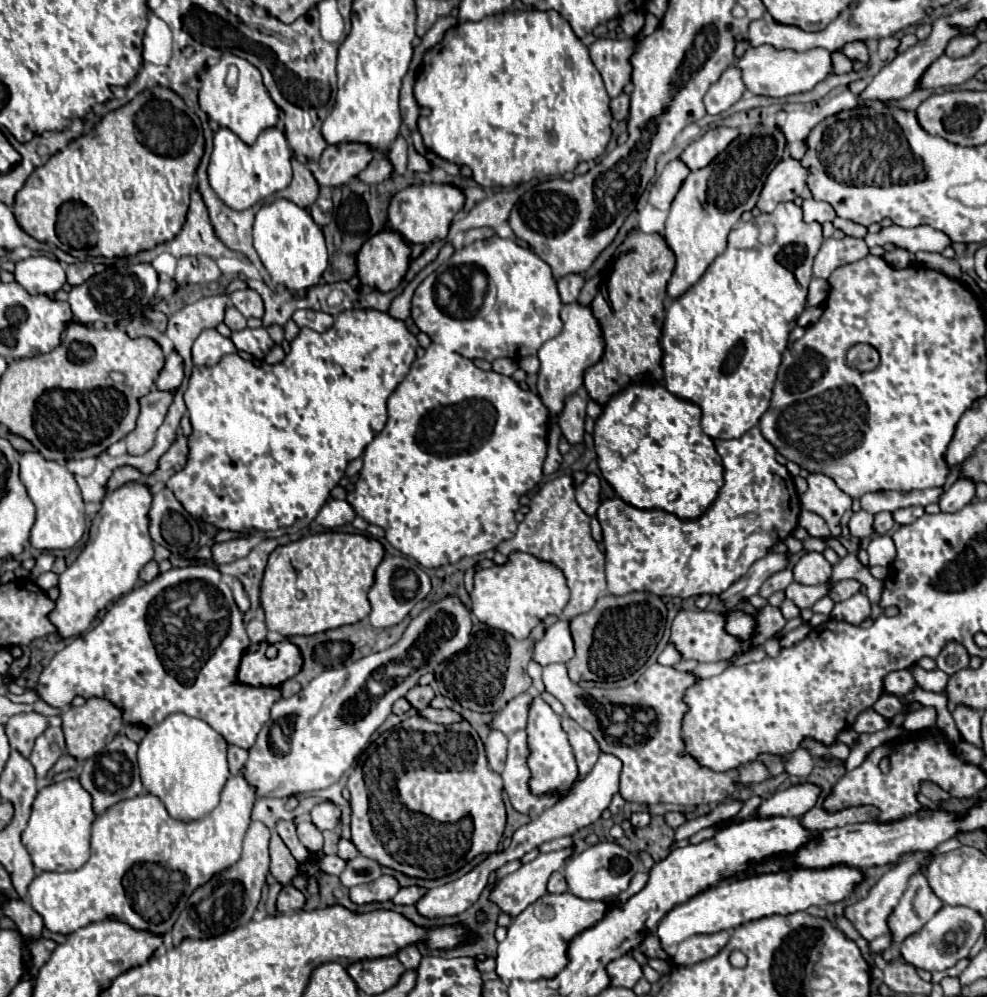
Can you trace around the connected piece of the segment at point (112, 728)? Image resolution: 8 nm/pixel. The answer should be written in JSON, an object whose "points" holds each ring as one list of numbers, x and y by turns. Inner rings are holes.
{"points":[[90,697,82,707,70,707,68,713,62,713,62,729,64,729,64,737,66,737,66,749,72,757,76,757,78,761,84,761,92,755,96,755,98,751,102,751,112,739,114,735,120,731,122,727,122,715,124,711,120,707,116,707,114,703,110,703,108,699,102,697]]}

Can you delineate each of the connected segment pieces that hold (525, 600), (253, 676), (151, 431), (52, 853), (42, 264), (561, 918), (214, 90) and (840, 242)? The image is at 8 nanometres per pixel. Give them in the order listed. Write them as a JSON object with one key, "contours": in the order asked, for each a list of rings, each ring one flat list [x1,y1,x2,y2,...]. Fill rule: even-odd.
{"contours":[[[512,553,506,565,492,565,476,571,470,597,472,613,480,623,506,631,514,635,514,639,526,639,544,617,562,615,570,599,570,589,566,587,566,579,558,567,538,561,528,553]],[[290,641,276,643,278,657,268,659,264,655,266,643,250,645,244,651,236,681,250,687,278,687,286,679,294,677,302,667,302,655]],[[154,387,148,395,144,395,138,401,140,403,138,423,136,423,136,429,126,437,130,455,144,455,146,451,152,449,156,431,164,423,164,417,172,403,172,397,174,397,172,391,158,391]],[[64,779,42,787,32,803,28,827,22,833,22,843,28,849,34,867,40,871,76,871,90,857,90,827,96,819,90,793,78,779]],[[44,255,18,261,14,277,30,295,38,293,52,295,58,289,62,289,62,285,66,283,66,273,62,263]],[[572,893,562,895,544,895,536,903,532,903,528,909,524,909,518,919,512,921,508,927,508,937,498,945,496,955,496,975,502,981,522,979,522,981,534,981,534,979,550,979,558,975,568,963,568,945,574,935,594,927,604,919,604,915,612,909,612,901,586,901,578,899],[534,909,554,909,552,917,540,919,536,917]],[[224,53,220,61,208,67,198,79,200,82,198,102,202,111,206,111,208,117,218,125,234,131,244,143,252,145,260,135,260,131,276,125,280,111,276,103,270,99,262,83,260,71,254,65,250,65,246,59,236,57,232,53]],[[854,237,824,239,824,243,814,259,812,273,814,273,814,277,828,279,836,267,864,259,866,255,868,255,868,247,866,247,864,239,854,239]]]}

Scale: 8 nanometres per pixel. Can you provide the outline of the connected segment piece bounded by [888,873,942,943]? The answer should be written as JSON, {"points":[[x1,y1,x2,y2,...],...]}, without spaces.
{"points":[[922,873,912,875,908,889,888,917,888,933,892,941,902,943,906,935,914,935,914,931,920,931,940,907,942,901,930,889,926,877]]}

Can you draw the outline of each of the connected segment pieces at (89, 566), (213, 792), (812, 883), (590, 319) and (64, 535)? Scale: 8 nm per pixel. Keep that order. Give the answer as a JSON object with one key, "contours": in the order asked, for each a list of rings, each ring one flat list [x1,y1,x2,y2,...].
{"contours":[[[128,481,104,497,102,509,92,519,90,539,84,551,58,579,60,597,56,599,56,609,50,613,50,621,58,627,60,637,72,637,86,631,100,609,134,589,140,569,154,555,148,533,150,503,150,487,136,481]],[[174,713,168,715,162,723,150,727,146,731,146,737,140,743,138,749,138,765,140,765,140,777,144,787,162,799,162,803,166,805,168,813,174,819,180,821,194,821,200,819,204,815,208,815,220,801,220,791,226,783,226,779,230,777,228,771,228,763,226,763,226,741,220,733,216,733,206,721,196,719,196,717,188,717,184,713]],[[836,865,818,871,794,867,788,871,778,871,768,875,744,877,744,879,736,877,716,887,708,887,706,891,700,891,698,895,688,899,686,903,676,905,672,911,668,911,662,917,654,935,660,939,663,948,672,947,692,935,712,935,768,915,790,915,796,911,806,911,808,907,824,907,828,903,842,901,852,893,852,887,860,881,862,873,846,865]],[[568,303,560,311,560,319,564,321,564,329,554,339,546,341,540,351,540,373,538,373,538,395,550,415,558,415,564,407,564,397,576,393,584,383,584,371,598,363,604,351,602,327,590,307,582,307,580,303]],[[22,453,20,455,20,481,24,483,32,503,36,505,36,521,30,531,32,547,42,549,42,551,74,547,86,531,84,501,78,491,78,483,74,475,64,465,48,461,40,453]]]}

